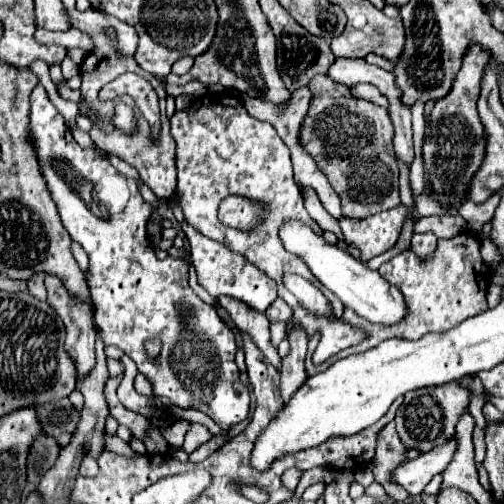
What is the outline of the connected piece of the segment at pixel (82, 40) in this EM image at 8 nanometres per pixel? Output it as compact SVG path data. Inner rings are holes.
M37 29L37 31L35 31L35 37L37 37L37 43L41 43L41 45L61 45L61 47L65 47L65 49L79 47L79 49L83 49L85 53L89 53L91 47L93 47L89 35L83 33L83 31L77 31L77 29L69 29L69 31Z

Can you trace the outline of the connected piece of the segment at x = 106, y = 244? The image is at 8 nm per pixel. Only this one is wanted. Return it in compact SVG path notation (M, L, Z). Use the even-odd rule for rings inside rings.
M35 85L35 89L33 89L33 93L31 93L29 99L31 99L29 133L31 133L33 149L35 149L35 153L37 153L37 161L39 161L39 165L41 165L41 173L43 173L43 177L45 177L45 183L49 185L49 191L53 193L53 201L57 201L57 209L59 209L59 215L61 215L61 219L63 219L65 229L69 229L71 239L77 241L77 243L85 249L85 253L89 255L89 291L91 291L93 305L95 305L95 321L97 321L97 327L101 329L101 335L103 335L105 345L115 345L115 347L119 347L125 355L129 355L129 357L137 363L137 369L151 381L155 397L167 397L167 399L171 399L171 401L173 401L175 405L179 405L179 407L193 407L193 409L197 409L197 411L201 411L201 413L207 413L223 431L227 431L231 425L243 421L243 419L247 417L247 413L249 413L249 395L239 395L239 393L243 391L243 387L225 387L225 385L233 385L233 383L239 379L239 369L237 369L237 365L235 365L235 351L237 351L235 337L233 337L231 329L223 323L223 319L217 315L215 307L203 303L203 301L193 293L193 289L189 287L189 283L187 283L187 263L185 263L183 259L173 259L173 257L167 257L167 259L163 259L163 261L157 259L157 255L155 255L155 251L153 251L153 247L148 239L147 229L145 229L145 227L147 227L147 221L149 221L149 217L151 217L151 211L153 211L151 203L143 201L143 197L141 197L141 193L139 193L135 181L131 181L131 185L129 185L129 179L123 177L109 161L101 159L101 157L99 157L97 153L93 153L91 149L83 149L83 147L73 139L71 129L65 125L63 115L61 115L61 113L55 109L55 105L49 101L49 95L47 95L47 91L45 91L43 85ZM149 339L159 339L159 341L161 341L161 351L159 351L157 361L151 361L149 355L145 357L145 347L143 347L143 343L149 341Z

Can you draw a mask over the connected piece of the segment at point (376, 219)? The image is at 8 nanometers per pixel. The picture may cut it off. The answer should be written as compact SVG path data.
M401 203L397 205L397 209L365 217L365 221L341 217L341 231L345 241L361 251L361 261L367 263L369 259L389 251L397 243L405 219L407 207Z

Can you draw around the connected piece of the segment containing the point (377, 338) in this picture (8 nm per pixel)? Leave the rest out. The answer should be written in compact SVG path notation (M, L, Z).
M461 231L459 235L451 239L439 239L435 257L429 263L421 263L411 251L405 251L397 257L393 257L389 263L381 265L379 273L405 293L405 301L409 307L409 315L403 323L393 327L383 325L371 325L365 323L365 331L371 335L369 349L379 345L385 339L391 337L407 337L407 339L419 339L421 335L429 331L447 331L455 325L459 325L463 319L473 317L487 309L485 293L487 293L487 277L489 267L481 259L481 241L477 235L469 231Z

